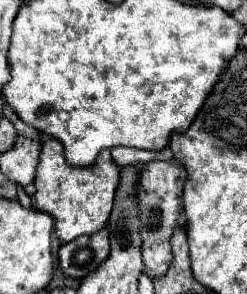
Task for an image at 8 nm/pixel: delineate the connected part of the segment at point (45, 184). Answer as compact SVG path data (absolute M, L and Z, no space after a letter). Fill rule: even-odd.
M47 139L41 149L41 161L37 165L33 205L37 211L45 211L55 217L55 233L63 243L67 243L79 235L93 235L105 227L113 209L117 185L119 165L113 161L107 149L101 151L93 167L73 167L63 155L61 141Z

